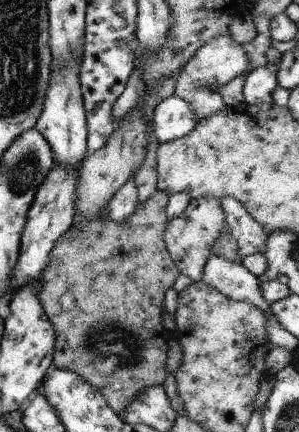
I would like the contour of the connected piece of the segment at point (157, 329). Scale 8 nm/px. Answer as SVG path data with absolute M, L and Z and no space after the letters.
M157 190L156 194L152 194L152 196L150 196L150 198L146 200L146 202L138 204L138 208L136 207L134 214L132 214L132 216L130 216L128 220L124 220L122 224L116 224L116 222L112 222L112 219L96 220L94 218L93 220L88 220L86 222L74 220L73 224L66 231L63 237L57 241L56 248L54 248L53 252L50 254L50 261L48 262L48 265L44 270L43 277L41 278L42 283L44 283L45 285L42 286L42 292L39 294L39 296L45 308L45 312L53 322L53 326L55 327L55 330L57 332L57 340L56 340L57 352L54 353L53 356L53 363L55 368L60 368L60 370L72 370L74 374L81 375L82 378L86 380L86 382L89 382L93 387L97 387L97 389L101 391L101 393L108 401L109 406L113 407L113 409L117 411L117 413L120 416L122 415L122 412L124 412L124 410L128 408L130 402L132 402L134 398L138 396L138 394L142 393L143 389L150 388L150 386L160 386L166 380L166 372L164 372L164 362L166 362L166 342L168 342L168 334L173 334L173 332L166 332L166 328L162 326L162 312L164 312L164 307L165 307L164 294L166 294L166 290L168 290L168 288L173 288L175 280L177 279L177 276L180 273L176 266L176 263L174 262L174 260L172 260L171 256L169 255L169 252L167 251L167 246L165 245L165 230L167 225L169 224L169 218L166 212L166 205L168 204L168 200L169 200L169 194L167 192Z

